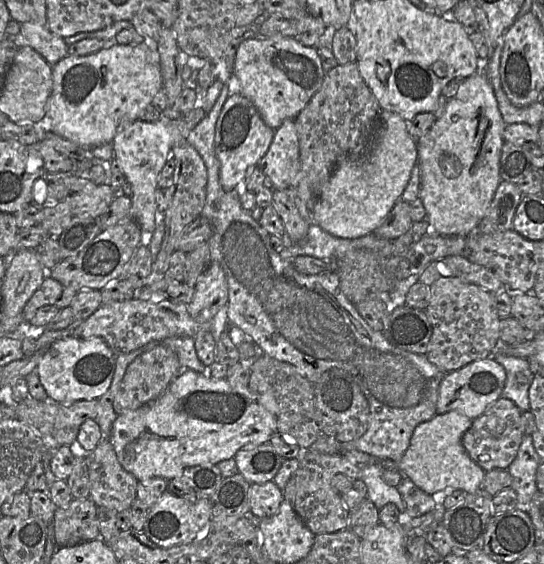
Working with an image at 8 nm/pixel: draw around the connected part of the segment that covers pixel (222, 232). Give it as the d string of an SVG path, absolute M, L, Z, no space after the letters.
M222 84L213 108L190 131L187 141L200 154L207 169L206 200L201 216L213 227L213 234L207 242L211 261L218 262L226 276L230 326L240 328L263 354L292 365L313 384L331 369L344 370L355 376L369 404L366 432L360 438L344 443L321 434L312 448L323 454L358 450L372 456L375 462L360 470L360 480L367 487L367 499L378 510L394 504L404 518L432 512L437 508L432 495L423 492L407 477L397 488L389 486L382 478L379 461L398 465L415 428L437 415L439 387L446 373L432 364L426 355L400 349L383 332L373 330L341 292L336 272L316 275L297 272L293 260L280 256L270 244L270 234L242 208L237 188L231 191L222 188L214 140L218 117L229 96L228 85Z

